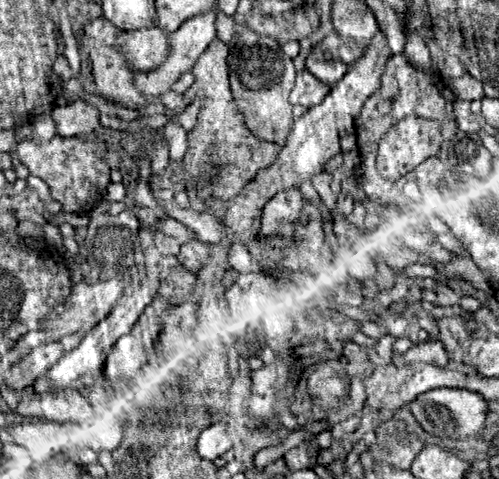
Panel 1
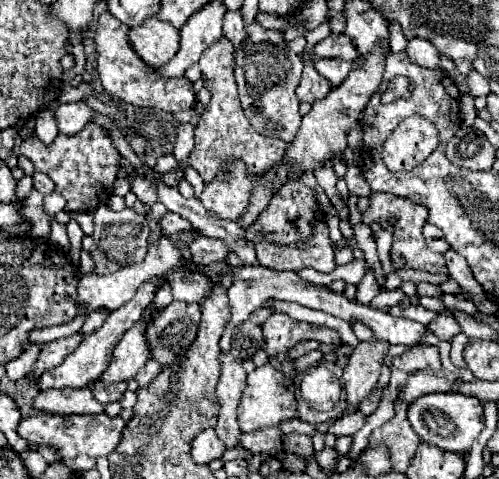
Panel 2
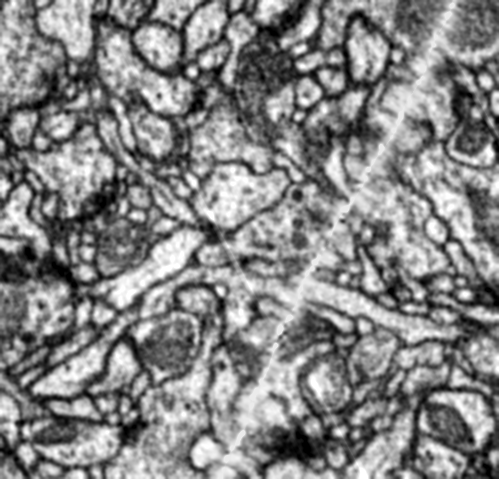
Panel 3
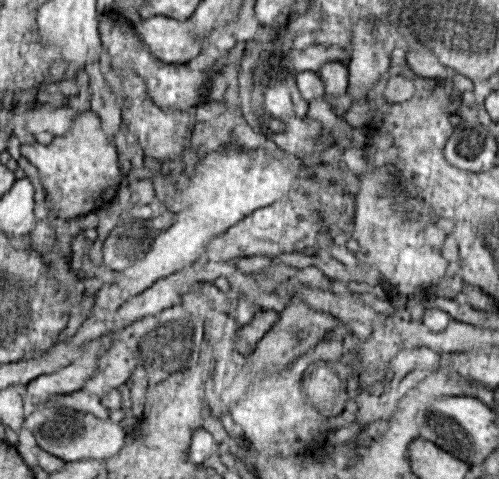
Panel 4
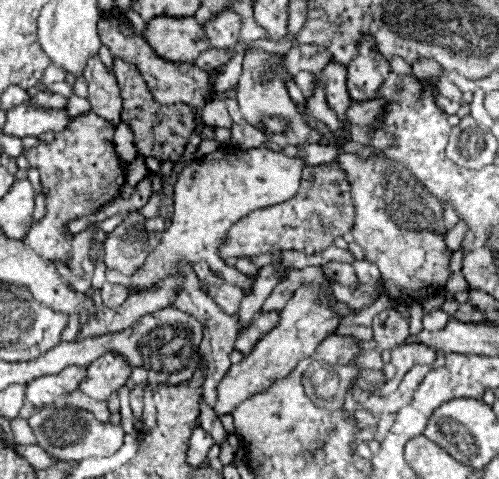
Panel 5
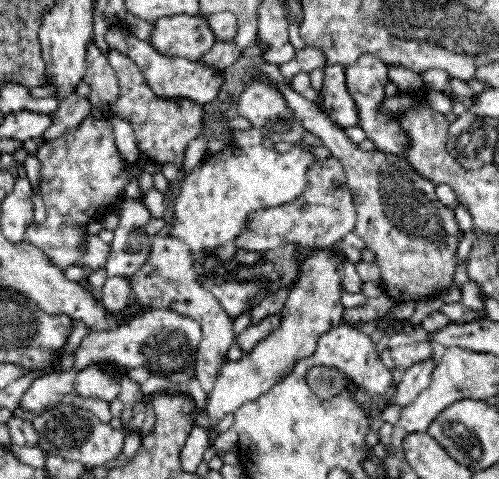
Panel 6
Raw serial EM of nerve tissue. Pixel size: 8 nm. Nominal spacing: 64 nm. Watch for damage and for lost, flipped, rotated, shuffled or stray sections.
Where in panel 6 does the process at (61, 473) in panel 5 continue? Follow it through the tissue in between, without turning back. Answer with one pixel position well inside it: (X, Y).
(62, 472)

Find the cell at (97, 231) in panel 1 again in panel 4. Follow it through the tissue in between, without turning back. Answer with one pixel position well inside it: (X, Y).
(128, 244)

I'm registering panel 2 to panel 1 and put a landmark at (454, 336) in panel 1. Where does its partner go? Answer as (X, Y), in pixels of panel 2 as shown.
(448, 340)

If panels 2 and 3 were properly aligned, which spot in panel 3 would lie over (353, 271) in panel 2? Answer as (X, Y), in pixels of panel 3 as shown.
(355, 265)

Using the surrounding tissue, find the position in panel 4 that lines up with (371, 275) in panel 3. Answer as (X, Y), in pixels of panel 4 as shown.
(368, 281)

